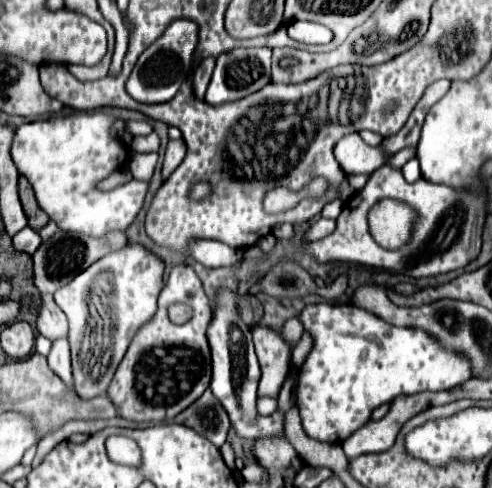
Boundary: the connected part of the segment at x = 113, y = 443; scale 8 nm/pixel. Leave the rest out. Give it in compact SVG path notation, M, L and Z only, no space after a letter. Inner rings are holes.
M110 437L106 451L112 461L140 461L140 447L128 437Z

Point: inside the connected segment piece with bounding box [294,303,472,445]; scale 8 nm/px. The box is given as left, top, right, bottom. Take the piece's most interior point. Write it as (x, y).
(358, 362)

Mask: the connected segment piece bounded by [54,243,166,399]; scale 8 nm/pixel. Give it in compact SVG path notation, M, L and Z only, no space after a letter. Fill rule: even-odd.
M128 243L128 247L112 251L112 253L104 255L102 259L98 259L96 263L92 263L88 269L84 269L80 275L76 275L74 281L70 281L66 287L62 287L54 293L54 301L58 303L58 307L68 317L68 325L70 325L68 339L70 339L70 351L72 351L74 389L82 399L92 399L92 397L98 397L98 395L106 393L108 383L112 381L114 371L120 365L132 337L144 325L144 321L152 319L152 315L156 313L156 299L162 291L164 267L166 267L164 261L160 257L156 257L152 251L148 251L146 247L142 247L138 243ZM92 289L98 289L96 295L100 295L100 289L108 289L110 293L106 293L104 301L100 301L100 297L96 297L98 301L92 303ZM88 305L108 305L108 311L104 311L98 321L90 321Z

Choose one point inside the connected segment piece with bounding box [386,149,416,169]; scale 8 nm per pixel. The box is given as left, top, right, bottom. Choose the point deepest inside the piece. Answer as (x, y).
(398, 159)

